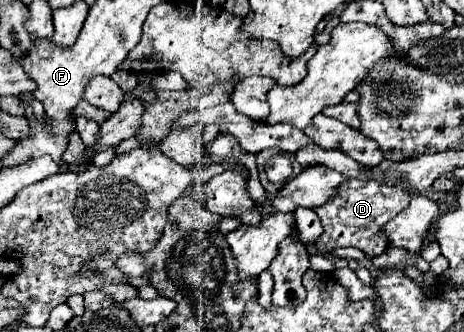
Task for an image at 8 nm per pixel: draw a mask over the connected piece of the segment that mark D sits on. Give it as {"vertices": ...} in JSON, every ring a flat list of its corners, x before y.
{"vertices":[[349,179,333,199,321,207,315,209,315,213,321,219,323,233,319,235,313,245,317,247,319,253,331,253,337,247,357,247,361,249,367,257,379,257,389,249,389,239,385,239,385,231,381,227,393,219,399,211,403,211,411,201,411,195,407,191,401,191,397,187,381,185,371,179]]}

